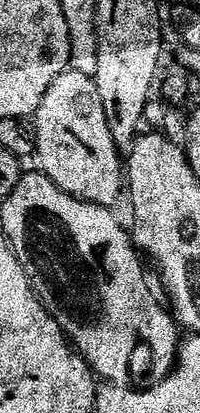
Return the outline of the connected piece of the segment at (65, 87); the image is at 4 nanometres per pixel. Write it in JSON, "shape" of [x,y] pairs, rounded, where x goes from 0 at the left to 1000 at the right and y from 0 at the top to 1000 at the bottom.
{"shape":[[[340,172],[265,191],[245,220],[205,240],[195,264],[165,276],[165,361],[195,370],[190,407],[230,419],[245,436],[305,462],[325,462],[380,489],[440,487],[470,501],[555,496],[625,458],[625,419],[595,409],[600,363],[575,349],[545,298],[525,288],[525,259],[475,208],[470,184]]]}

